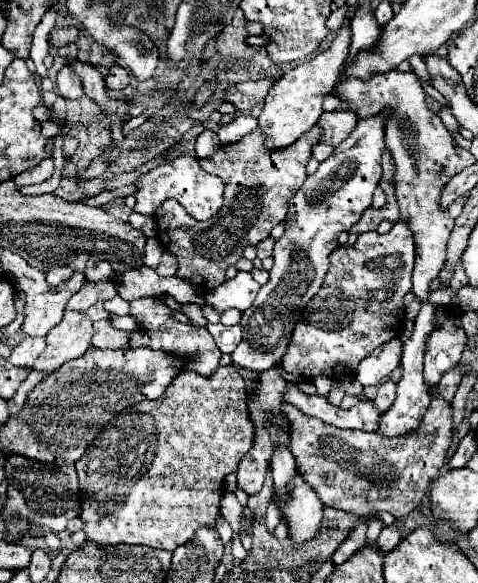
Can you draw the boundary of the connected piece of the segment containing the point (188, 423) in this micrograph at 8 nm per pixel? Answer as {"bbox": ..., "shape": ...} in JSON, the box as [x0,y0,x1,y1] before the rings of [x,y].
{"bbox":[80,366,254,550],"shape":[[[220,366],[212,376],[184,370],[156,404],[154,400],[138,402],[112,418],[112,494],[106,492],[112,500],[98,498],[98,514],[80,514],[86,542],[98,548],[118,544],[144,544],[162,550],[178,548],[194,536],[198,526],[216,524],[224,476],[238,468],[240,458],[248,454],[252,444],[254,426],[248,416],[244,378],[238,370],[234,366]]]}

